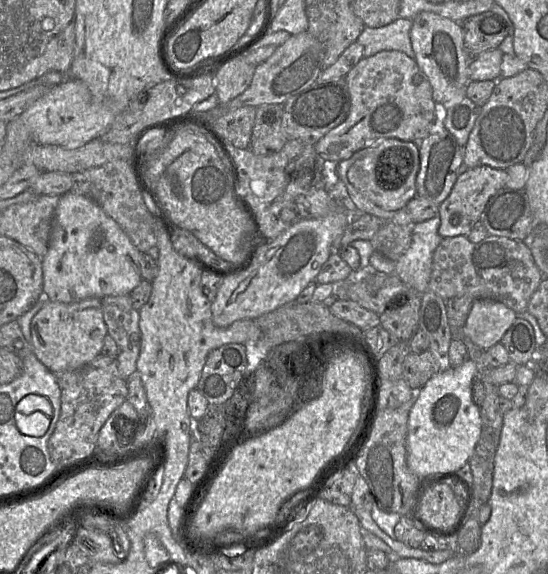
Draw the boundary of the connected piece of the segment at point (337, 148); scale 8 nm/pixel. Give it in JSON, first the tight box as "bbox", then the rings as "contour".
{"bbox":[313,50,437,164],"contour":[[[385,50],[370,57],[363,57],[346,75],[351,107],[347,118],[331,129],[313,146],[315,158],[320,164],[324,161],[339,162],[349,158],[356,151],[376,143],[378,139],[398,139],[419,143],[434,131],[437,117],[437,104],[432,97],[432,88],[415,58],[403,52]]]}

